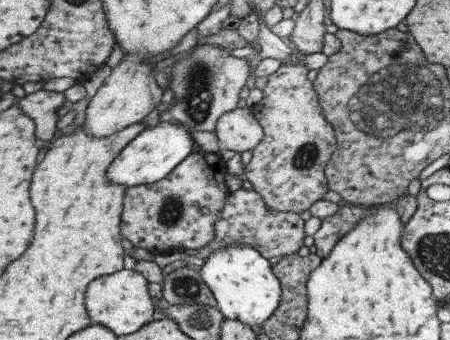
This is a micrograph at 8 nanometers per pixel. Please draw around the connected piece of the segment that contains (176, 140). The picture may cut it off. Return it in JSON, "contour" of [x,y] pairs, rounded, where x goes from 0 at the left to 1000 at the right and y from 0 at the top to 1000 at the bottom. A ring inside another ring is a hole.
{"contour":[[[371,344],[360,347],[360,356],[347,371],[307,391],[307,400],[269,441],[249,485],[240,491],[236,524],[249,541],[267,541],[278,556],[360,532],[360,524],[369,524],[427,450],[433,415],[427,409],[420,379]]]}

